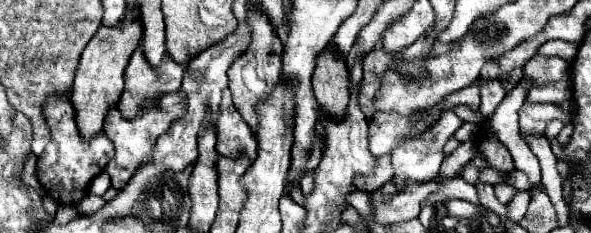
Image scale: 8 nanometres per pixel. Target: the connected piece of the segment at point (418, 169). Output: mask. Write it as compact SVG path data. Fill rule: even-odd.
M446 109L428 137L416 137L416 141L394 149L392 181L432 181L444 159L442 147L460 129L460 125L462 119L452 109Z

